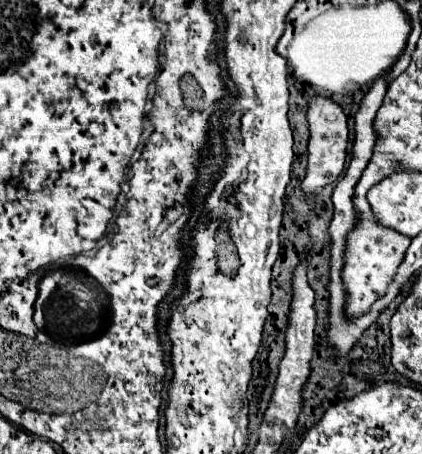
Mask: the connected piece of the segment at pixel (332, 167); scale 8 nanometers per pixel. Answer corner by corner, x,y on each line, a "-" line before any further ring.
314,96
308,108
308,122
310,122
310,142
308,142
308,170
302,182
306,196
312,196
318,188
324,188
338,180
344,170
346,160
346,146
348,146
348,124
346,116
338,104
328,98

